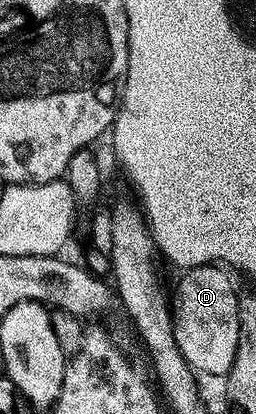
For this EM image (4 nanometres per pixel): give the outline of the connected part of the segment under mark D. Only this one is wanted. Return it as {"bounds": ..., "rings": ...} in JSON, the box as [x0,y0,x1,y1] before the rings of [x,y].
{"bounds":[171,264,240,377],"rings":[[[202,264],[186,269],[173,292],[171,321],[177,346],[196,373],[207,376],[226,377],[237,354],[237,306],[240,293],[230,280],[228,269],[213,264]]]}

